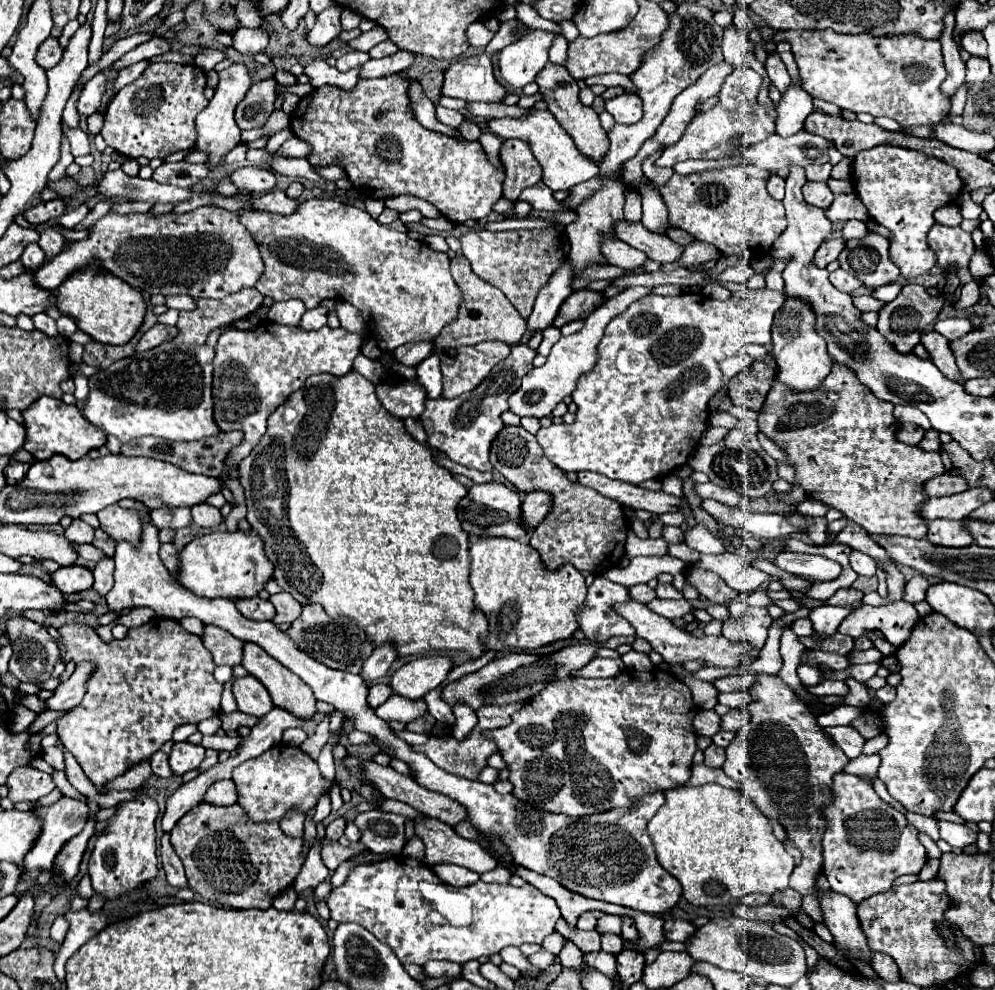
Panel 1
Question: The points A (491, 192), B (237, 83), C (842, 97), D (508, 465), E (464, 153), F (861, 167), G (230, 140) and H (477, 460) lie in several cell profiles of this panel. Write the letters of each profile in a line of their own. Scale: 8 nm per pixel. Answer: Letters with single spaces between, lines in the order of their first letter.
A E
B G
C
D
F
H

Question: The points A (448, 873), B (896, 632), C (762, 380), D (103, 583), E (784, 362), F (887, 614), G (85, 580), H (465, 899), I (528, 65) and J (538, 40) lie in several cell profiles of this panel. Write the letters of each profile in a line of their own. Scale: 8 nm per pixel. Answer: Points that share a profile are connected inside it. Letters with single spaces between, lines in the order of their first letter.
A
B F
C
D
E
G
H
I J

